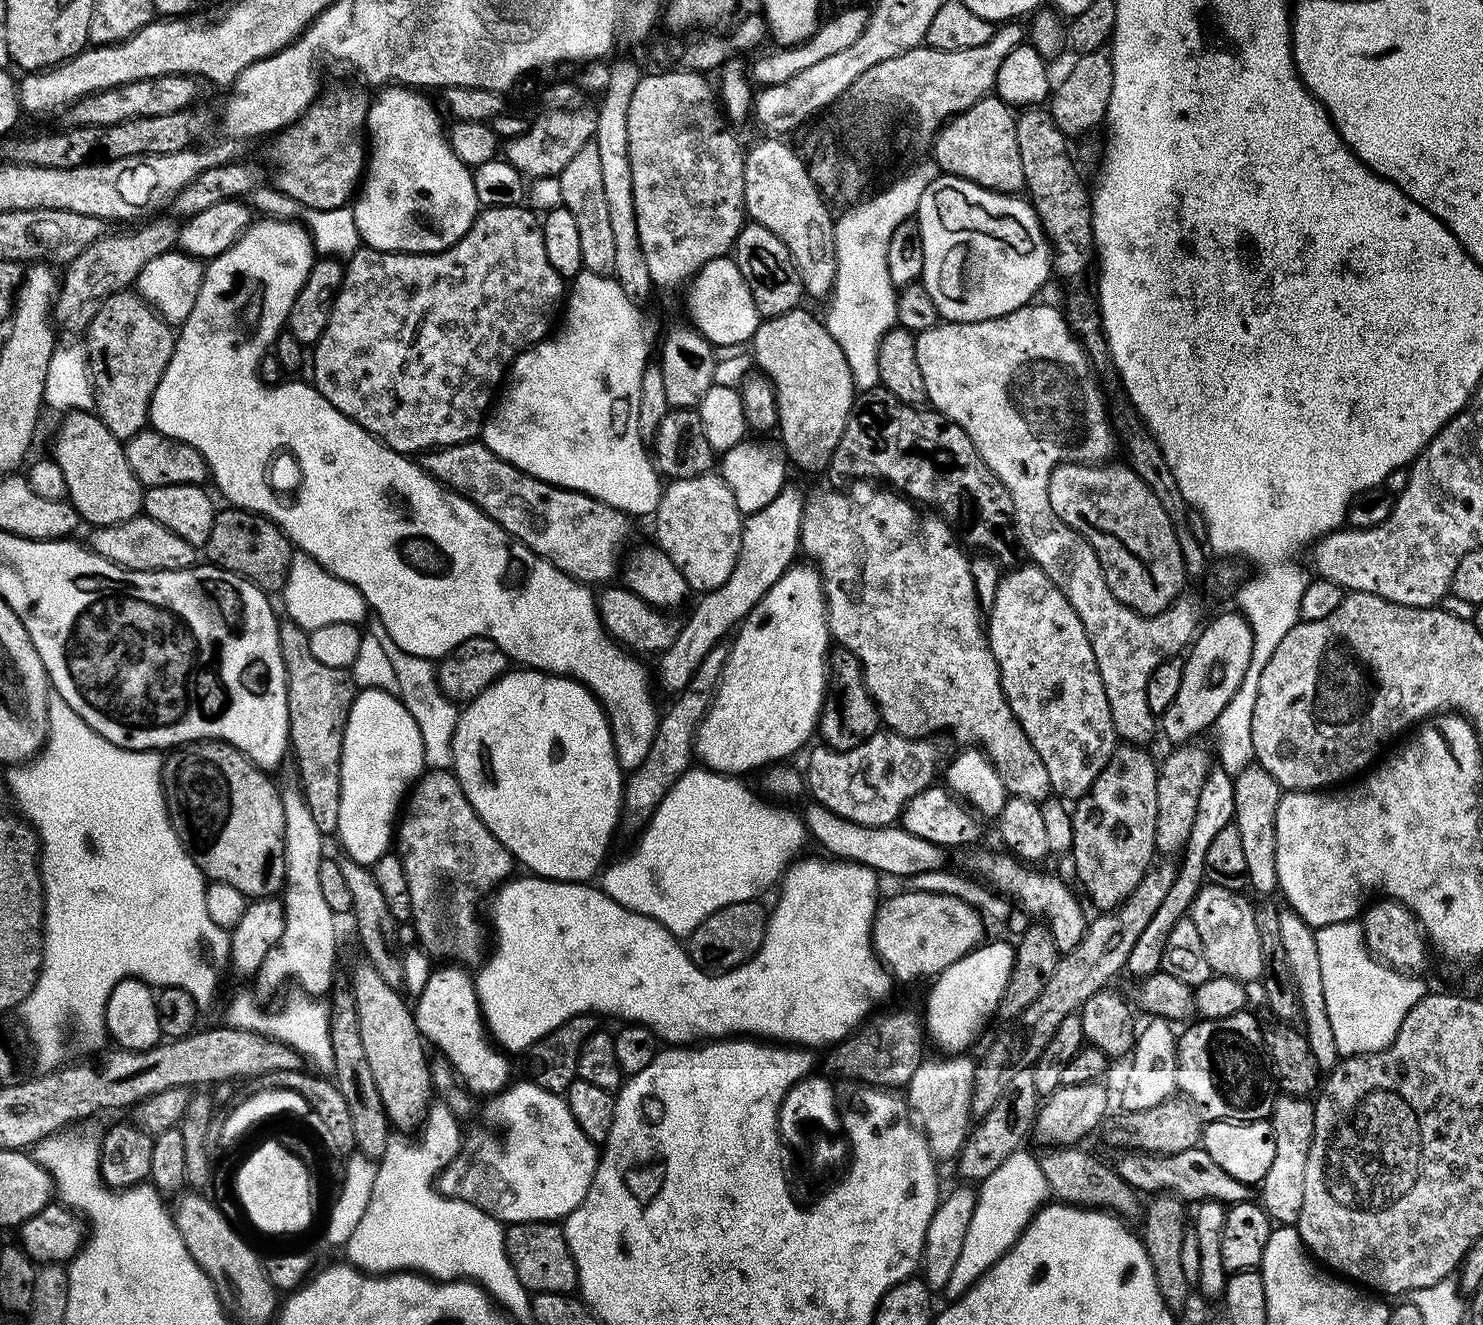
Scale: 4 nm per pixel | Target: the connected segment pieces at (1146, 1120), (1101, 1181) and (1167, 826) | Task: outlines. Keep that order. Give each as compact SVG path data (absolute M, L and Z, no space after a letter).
M1183 1094L1166 1098L1166 1102L1150 1106L1150 1110L1121 1111L1119 1115L1113 1115L1112 1125L1111 1120L1107 1125L1108 1140L1119 1150L1155 1152L1158 1156L1165 1156L1195 1148L1202 1140L1202 1117L1196 1111L1195 1104Z
M1073 1146L1070 1148L1049 1147L1045 1156L1039 1157L1042 1166L1042 1174L1046 1174L1049 1193L1057 1201L1074 1204L1082 1208L1099 1208L1107 1210L1121 1218L1128 1216L1139 1217L1142 1212L1142 1200L1137 1189L1124 1181L1118 1175L1111 1163L1103 1164L1096 1156L1083 1152L1083 1147Z
M1189 742L1187 744L1181 744L1171 749L1172 753L1163 761L1162 759L1158 764L1158 771L1156 774L1156 793L1158 794L1158 822L1154 826L1154 842L1156 843L1157 853L1163 854L1163 852L1176 852L1175 854L1183 853L1186 842L1190 838L1190 830L1194 827L1194 814L1198 811L1198 794L1202 794L1202 782L1206 782L1210 771L1210 763L1208 764L1208 756L1210 760L1210 752L1204 748L1199 748L1199 743Z

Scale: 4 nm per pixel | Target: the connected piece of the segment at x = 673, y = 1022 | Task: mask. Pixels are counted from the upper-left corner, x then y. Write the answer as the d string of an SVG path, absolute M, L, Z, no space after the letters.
M816 856L810 857L809 860L804 859L800 858L789 864L787 872L784 873L782 883L779 885L779 888L781 887L780 897L777 898L776 905L770 908L764 941L756 955L747 960L745 964L739 964L737 968L732 968L728 972L715 972L700 968L688 957L687 947L673 936L670 930L666 930L658 922L654 922L654 918L624 908L618 902L614 902L614 898L607 896L599 887L591 888L593 886L591 883L545 880L544 877L535 874L524 874L521 880L509 879L500 885L490 900L492 924L496 927L496 949L493 950L489 960L487 957L483 961L482 967L479 969L481 972L476 972L474 976L476 994L480 1001L480 1012L491 1039L505 1053L520 1052L520 1054L524 1054L534 1042L538 1042L543 1036L550 1034L550 1030L562 1026L562 1022L575 1016L599 1014L601 1017L603 1017L602 1015L617 1016L620 1022L643 1024L668 1046L692 1046L697 1042L740 1037L759 1038L764 1042L779 1042L784 1046L803 1046L808 1050L817 1050L816 1048L820 1047L823 1049L825 1046L839 1044L845 1036L849 1036L853 1030L868 1019L870 1013L877 1007L875 1004L879 1000L886 999L894 987L892 973L885 968L882 961L876 956L876 951L872 949L872 923L876 917L876 909L882 893L880 893L879 886L876 885L877 873L873 872L871 868L854 864L851 860L835 858L819 860Z

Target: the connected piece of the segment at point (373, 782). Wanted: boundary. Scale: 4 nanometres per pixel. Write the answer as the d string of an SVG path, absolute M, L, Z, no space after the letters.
M365 688L357 691L356 698L350 706L350 714L346 722L346 730L344 731L344 745L342 746L342 806L338 810L338 826L336 832L340 836L340 842L345 850L344 854L359 864L371 866L373 862L389 851L394 840L394 825L398 820L398 813L401 811L402 805L405 803L406 797L409 795L410 789L420 779L424 767L424 751L422 750L422 734L418 734L418 725L414 723L414 718L410 718L410 710L406 710L406 706L401 702L399 696L390 693L384 693L380 689Z

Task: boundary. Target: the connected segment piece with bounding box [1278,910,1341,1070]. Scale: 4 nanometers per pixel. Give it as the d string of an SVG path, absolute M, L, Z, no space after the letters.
M1291 910L1281 911L1278 923L1282 925L1286 962L1290 962L1290 974L1294 974L1294 986L1298 986L1302 1031L1308 1037L1310 1050L1314 1050L1314 1058L1318 1058L1318 1066L1322 1070L1331 1070L1336 1067L1341 1054L1334 1042L1330 1014L1326 1014L1326 994L1322 994L1322 962L1318 962L1316 933L1298 913Z

